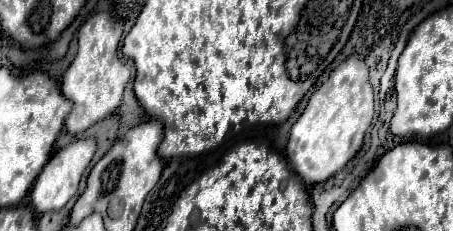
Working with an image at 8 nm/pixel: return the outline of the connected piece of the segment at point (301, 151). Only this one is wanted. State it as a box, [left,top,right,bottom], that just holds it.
[287,56,375,184]

